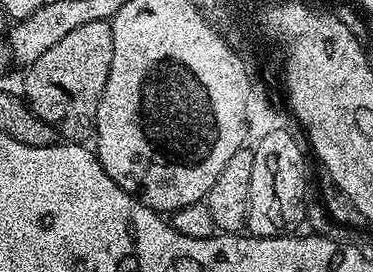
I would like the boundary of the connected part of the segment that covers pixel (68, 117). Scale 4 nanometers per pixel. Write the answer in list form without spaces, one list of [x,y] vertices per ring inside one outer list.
[[[88,21],[88,25],[80,25],[80,29],[72,29],[68,37],[56,41],[44,57],[29,64],[26,71],[26,91],[24,98],[30,108],[52,129],[56,129],[59,136],[66,141],[78,141],[82,134],[89,132],[94,126],[96,109],[100,105],[100,97],[104,93],[104,85],[108,81],[108,73],[112,69],[112,29],[107,21]]]

